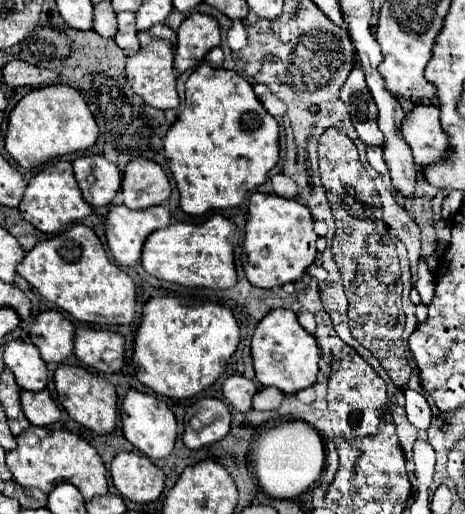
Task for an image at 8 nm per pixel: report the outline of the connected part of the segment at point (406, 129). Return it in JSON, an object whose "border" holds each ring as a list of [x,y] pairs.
{"border":[[[415,105],[413,111],[405,113],[401,135],[411,147],[419,169],[439,161],[447,151],[447,137],[441,129],[439,109],[435,105]]]}

